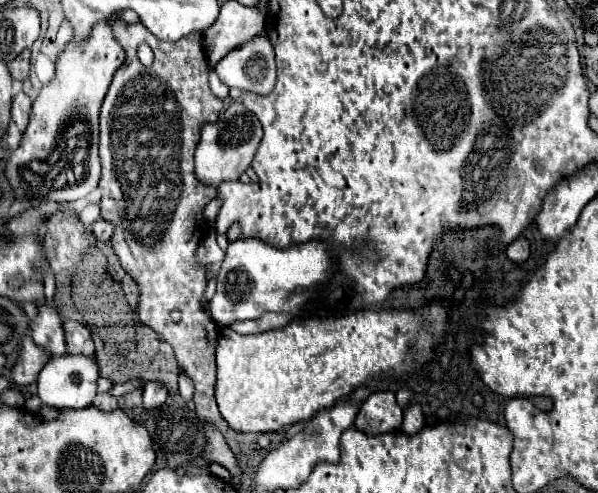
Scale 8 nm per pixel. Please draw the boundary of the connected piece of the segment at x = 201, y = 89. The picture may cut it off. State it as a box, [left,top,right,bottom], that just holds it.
[100,17,222,425]

